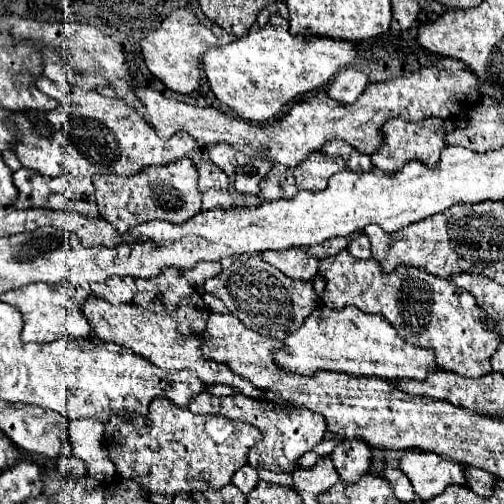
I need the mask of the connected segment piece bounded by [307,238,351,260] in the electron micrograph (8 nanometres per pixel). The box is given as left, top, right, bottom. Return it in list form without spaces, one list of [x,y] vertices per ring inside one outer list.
[[[329,238],[329,240],[321,242],[319,246],[307,248],[307,254],[311,254],[317,260],[323,260],[323,258],[329,258],[329,256],[337,254],[339,250],[345,250],[349,242],[351,242],[351,238]]]

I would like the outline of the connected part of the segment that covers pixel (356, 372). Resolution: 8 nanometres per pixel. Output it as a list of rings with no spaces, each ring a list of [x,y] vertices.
[[[355,306],[341,310],[315,308],[303,322],[303,326],[289,334],[281,350],[275,350],[275,362],[297,374],[313,374],[315,370],[345,372],[351,376],[379,376],[385,380],[413,378],[421,380],[437,368],[431,350],[417,348],[403,342],[395,328],[379,314],[365,314]]]

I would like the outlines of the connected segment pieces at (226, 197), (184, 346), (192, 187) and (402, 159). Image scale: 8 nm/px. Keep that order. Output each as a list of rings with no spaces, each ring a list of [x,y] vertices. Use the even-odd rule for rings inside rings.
[[[209,190],[203,194],[203,208],[215,208],[215,206],[243,206],[247,204],[247,196],[237,194],[235,190]]]
[[[91,294],[83,306],[83,314],[91,322],[91,328],[99,340],[127,346],[131,350],[137,350],[137,354],[147,354],[147,358],[151,358],[151,362],[155,366],[159,366],[161,370],[173,372],[173,370],[189,368],[189,370],[195,370],[199,374],[199,380],[207,386],[227,384],[235,392],[241,392],[241,394],[257,398],[257,400],[261,400],[265,394],[263,390],[257,390],[255,386],[251,386],[251,382],[239,378],[237,374],[231,374],[231,368],[227,364],[221,364],[221,362],[215,362],[215,360],[203,356],[201,334],[193,332],[193,330],[205,330],[207,318],[211,312],[207,310],[207,306],[199,294],[195,298],[185,298],[179,312],[175,312],[175,314],[147,314],[147,310],[137,310],[137,306],[133,306],[133,304],[113,306]]]
[[[181,158],[167,166],[147,166],[135,176],[125,178],[119,174],[95,176],[95,196],[101,218],[115,226],[121,234],[133,226],[149,220],[165,220],[171,224],[183,224],[201,210],[201,194],[197,190],[197,170],[189,158]]]
[[[430,117],[427,120],[421,120],[421,122],[409,122],[403,118],[391,118],[391,122],[383,124],[385,142],[375,154],[371,154],[371,160],[375,166],[379,166],[381,170],[387,170],[387,172],[399,170],[401,166],[405,166],[413,158],[421,160],[429,168],[433,168],[439,162],[441,151],[447,146],[445,144],[445,132],[448,130],[454,130],[452,119],[441,120]],[[435,121],[438,121],[440,125],[437,132],[434,130]]]

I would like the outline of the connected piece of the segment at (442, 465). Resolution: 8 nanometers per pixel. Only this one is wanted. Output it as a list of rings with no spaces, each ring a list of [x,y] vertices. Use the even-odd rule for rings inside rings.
[[[407,450],[399,460],[399,470],[409,478],[415,496],[423,502],[443,494],[451,484],[465,484],[461,464],[447,462],[435,452]]]

